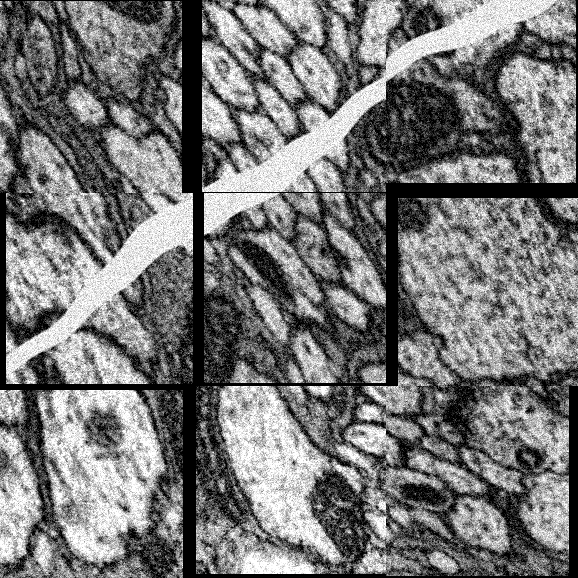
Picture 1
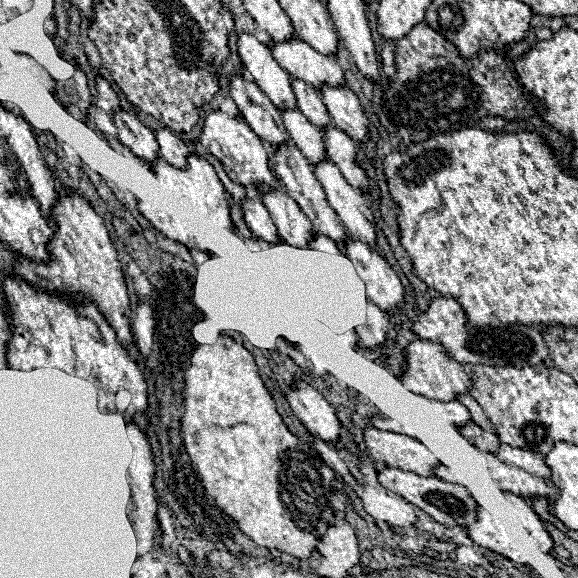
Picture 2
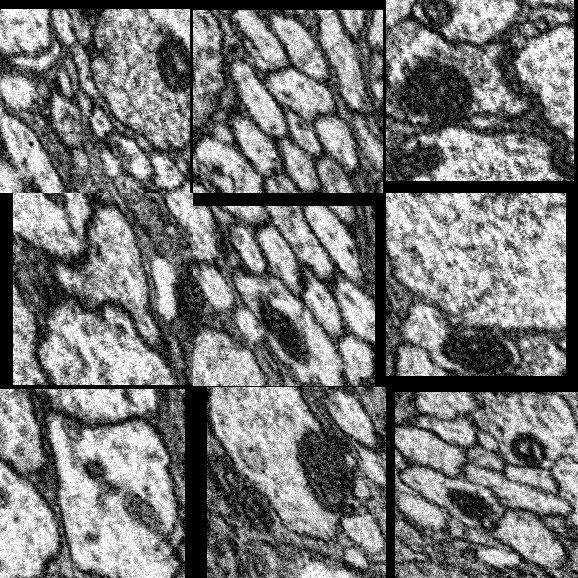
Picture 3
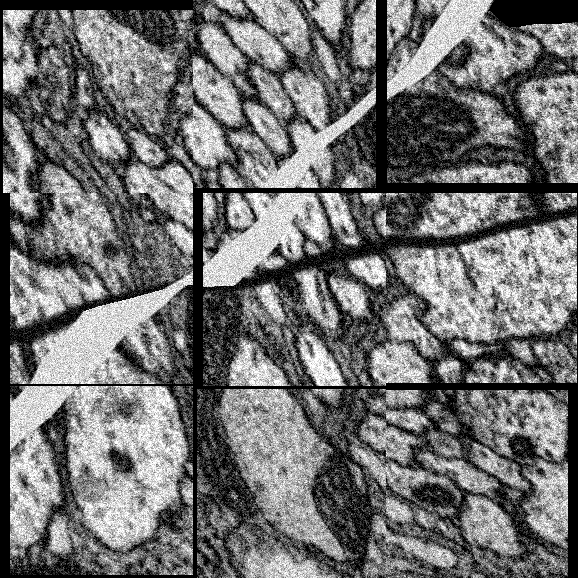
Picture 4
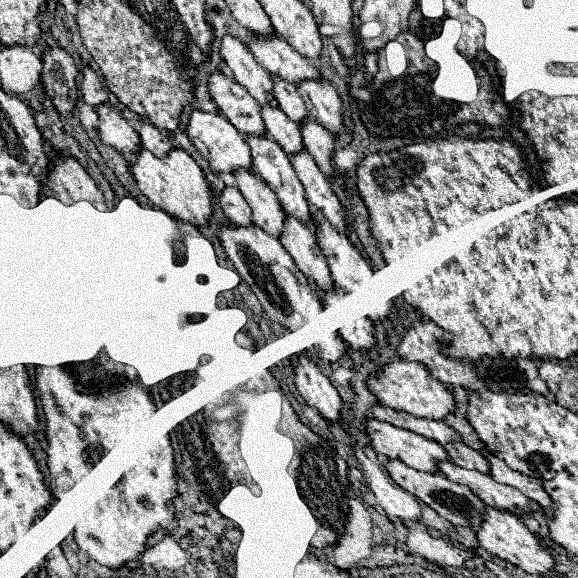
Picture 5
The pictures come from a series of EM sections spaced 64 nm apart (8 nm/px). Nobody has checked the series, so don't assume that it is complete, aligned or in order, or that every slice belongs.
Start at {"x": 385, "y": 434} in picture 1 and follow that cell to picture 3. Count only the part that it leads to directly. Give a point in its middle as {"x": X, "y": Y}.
{"x": 419, "y": 446}

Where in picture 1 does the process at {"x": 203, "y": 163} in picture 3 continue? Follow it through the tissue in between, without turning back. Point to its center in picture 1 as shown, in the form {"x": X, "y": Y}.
{"x": 212, "y": 116}

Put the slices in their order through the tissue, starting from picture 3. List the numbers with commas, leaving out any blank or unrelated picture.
3, 2, 5, 4, 1

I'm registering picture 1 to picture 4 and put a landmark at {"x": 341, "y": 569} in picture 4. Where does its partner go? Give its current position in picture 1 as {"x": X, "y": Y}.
{"x": 334, "y": 566}

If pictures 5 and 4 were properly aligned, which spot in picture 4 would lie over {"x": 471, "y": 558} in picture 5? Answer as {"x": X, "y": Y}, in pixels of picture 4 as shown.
{"x": 461, "y": 553}

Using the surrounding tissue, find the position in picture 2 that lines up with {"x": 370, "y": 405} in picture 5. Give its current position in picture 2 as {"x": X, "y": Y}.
{"x": 357, "y": 411}

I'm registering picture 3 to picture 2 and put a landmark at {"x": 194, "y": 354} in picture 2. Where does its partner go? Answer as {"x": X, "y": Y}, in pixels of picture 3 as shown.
{"x": 195, "y": 355}

